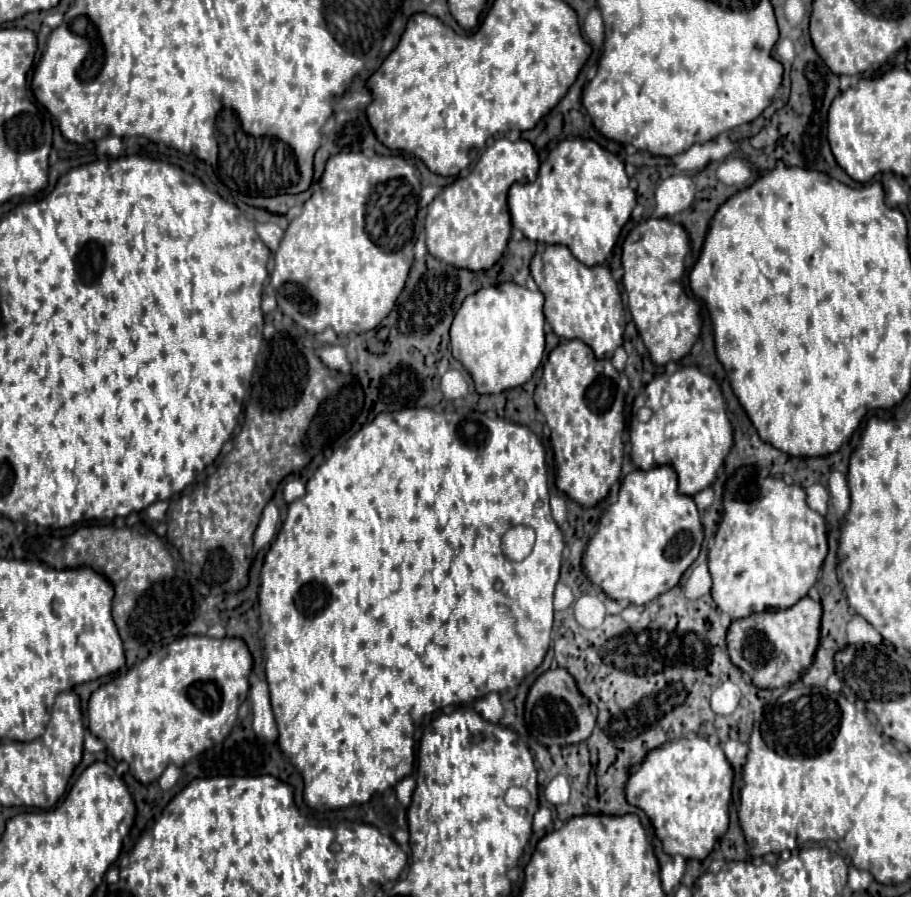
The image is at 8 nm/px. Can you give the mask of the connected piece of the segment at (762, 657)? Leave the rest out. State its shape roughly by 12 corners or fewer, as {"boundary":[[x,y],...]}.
{"boundary":[[822,607],[732,621],[728,653],[756,687],[794,683],[810,667]]}

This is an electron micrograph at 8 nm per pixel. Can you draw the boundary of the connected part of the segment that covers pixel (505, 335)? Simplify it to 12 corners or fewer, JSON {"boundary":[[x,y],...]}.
{"boundary":[[482,287],[450,327],[478,393],[524,385],[544,355],[544,297]]}

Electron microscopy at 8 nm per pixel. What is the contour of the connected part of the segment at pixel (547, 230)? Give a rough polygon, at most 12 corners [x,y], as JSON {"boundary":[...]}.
{"boundary":[[564,139],[512,227],[600,265],[636,205],[618,155]]}

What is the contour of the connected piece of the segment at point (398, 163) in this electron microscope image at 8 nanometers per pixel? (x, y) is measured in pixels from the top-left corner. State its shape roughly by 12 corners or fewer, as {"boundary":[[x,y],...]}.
{"boundary":[[332,155],[270,289],[306,331],[374,329],[414,261],[420,178]]}

